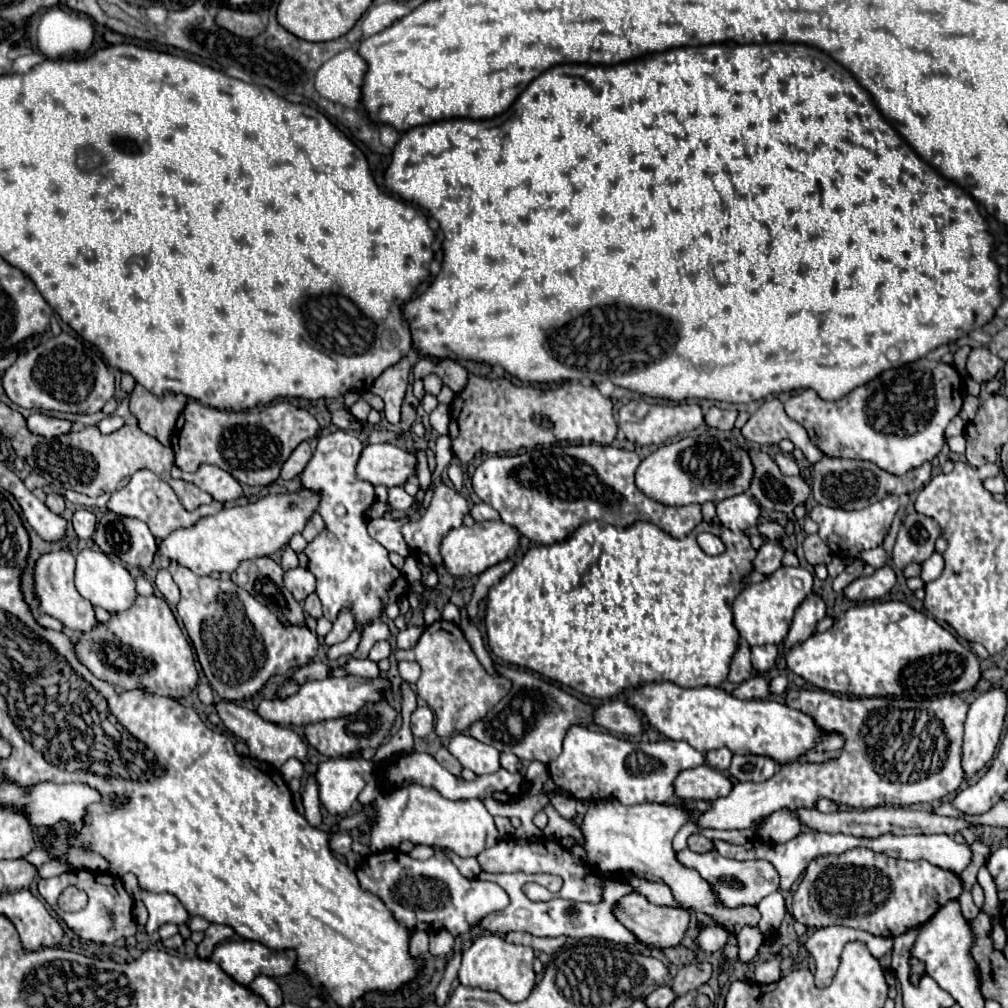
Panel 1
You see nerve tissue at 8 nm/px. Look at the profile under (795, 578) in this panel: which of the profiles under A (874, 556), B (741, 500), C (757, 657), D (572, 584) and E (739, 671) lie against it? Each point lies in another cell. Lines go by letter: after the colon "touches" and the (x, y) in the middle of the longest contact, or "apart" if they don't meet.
A: apart
B: apart
C: touches (766, 644)
D: touches (732, 613)
E: touches (746, 641)

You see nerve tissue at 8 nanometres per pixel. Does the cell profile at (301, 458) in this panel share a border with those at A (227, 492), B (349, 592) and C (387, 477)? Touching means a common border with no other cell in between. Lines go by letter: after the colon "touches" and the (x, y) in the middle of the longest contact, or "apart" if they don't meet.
A: apart
B: touches (308, 461)
C: apart

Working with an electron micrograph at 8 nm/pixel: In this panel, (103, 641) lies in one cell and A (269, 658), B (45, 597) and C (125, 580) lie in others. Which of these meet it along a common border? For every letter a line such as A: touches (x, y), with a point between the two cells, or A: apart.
A: touches (192, 648)
B: touches (91, 629)
C: touches (128, 608)

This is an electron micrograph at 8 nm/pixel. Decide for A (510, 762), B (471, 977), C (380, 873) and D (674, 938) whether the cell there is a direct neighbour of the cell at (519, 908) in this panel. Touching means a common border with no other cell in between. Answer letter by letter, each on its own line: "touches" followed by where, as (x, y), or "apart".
A: apart
B: touches (494, 933)
C: touches (502, 889)
D: touches (618, 919)

